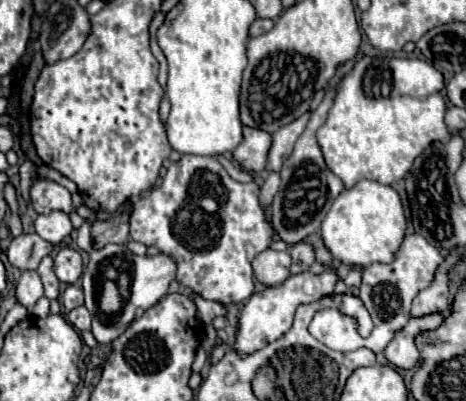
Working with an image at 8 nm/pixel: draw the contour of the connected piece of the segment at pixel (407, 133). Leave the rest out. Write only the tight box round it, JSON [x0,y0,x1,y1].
[316,57,450,189]

